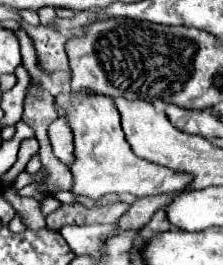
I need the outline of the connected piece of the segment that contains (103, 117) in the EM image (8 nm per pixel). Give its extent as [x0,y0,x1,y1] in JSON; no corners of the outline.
[56,91,192,199]

